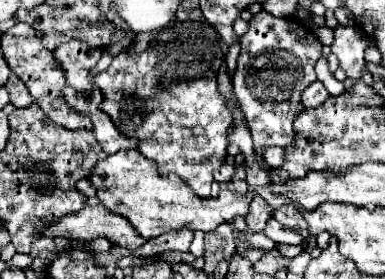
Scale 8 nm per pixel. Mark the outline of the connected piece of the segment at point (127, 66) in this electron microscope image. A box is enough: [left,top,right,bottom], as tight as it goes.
[95,21,231,197]

